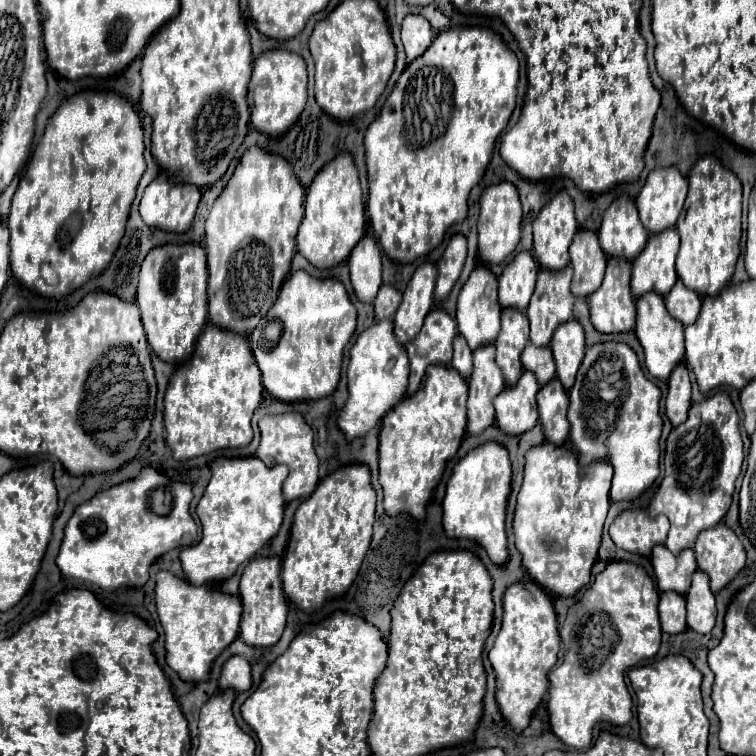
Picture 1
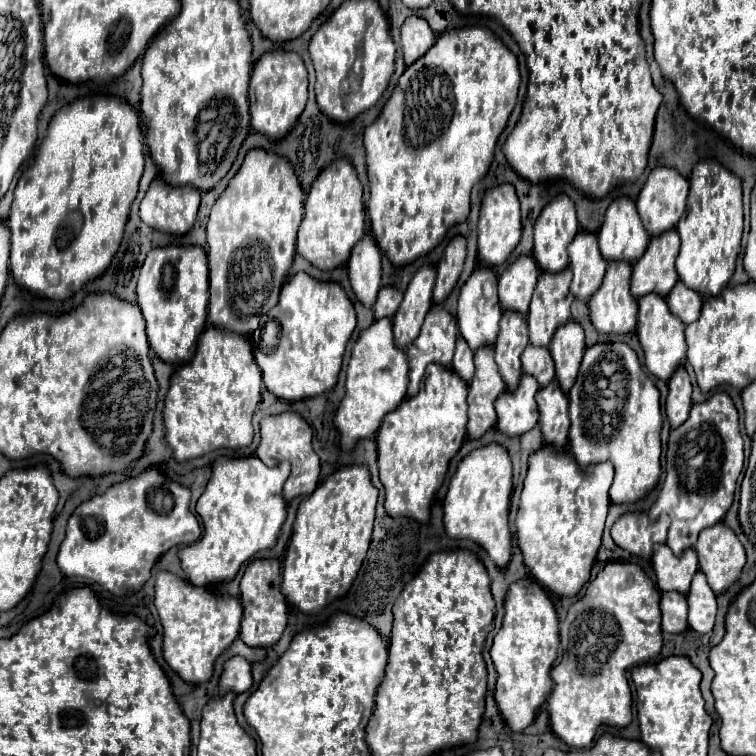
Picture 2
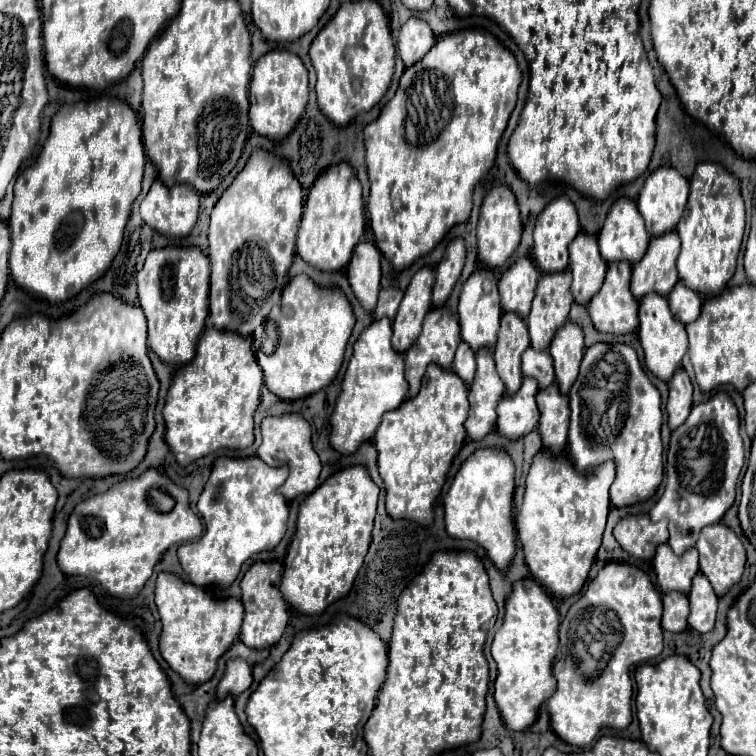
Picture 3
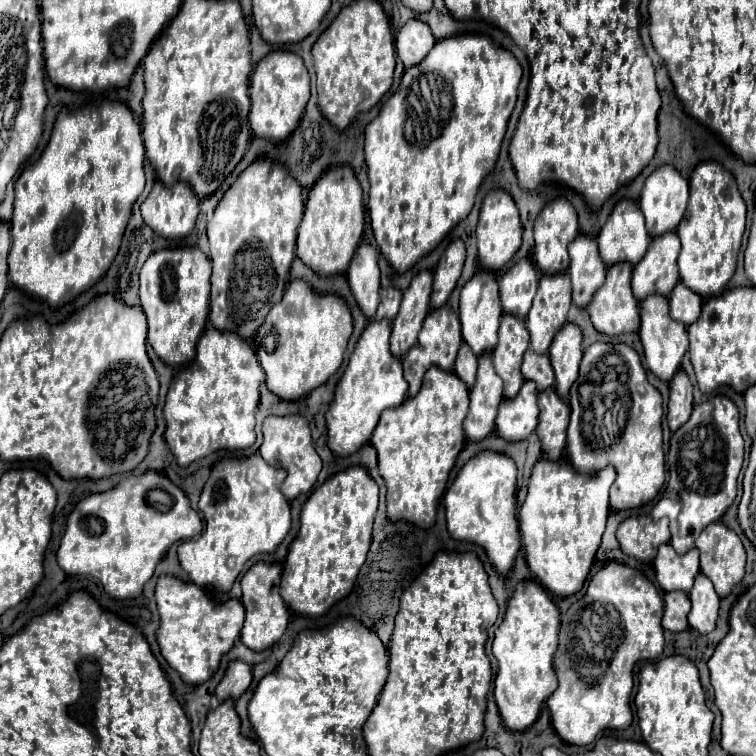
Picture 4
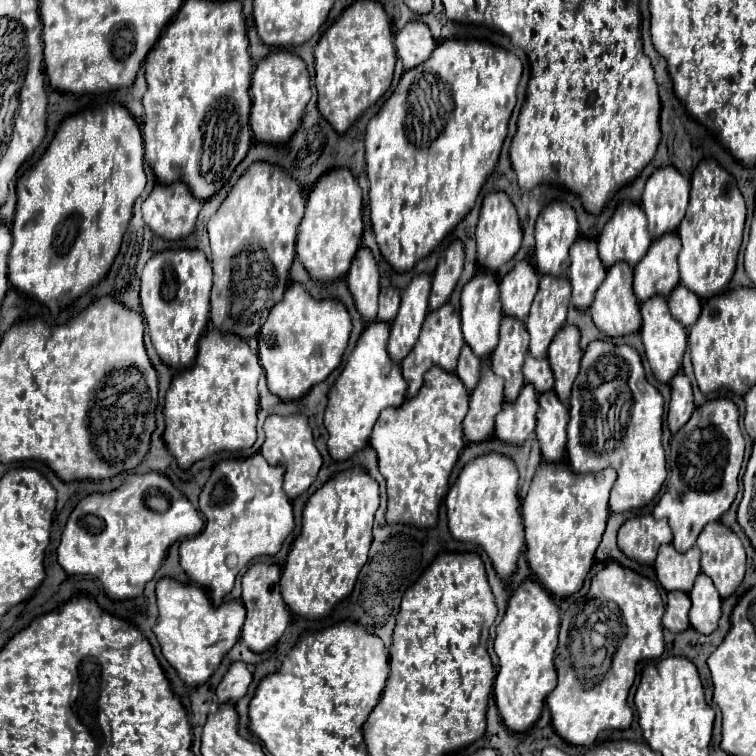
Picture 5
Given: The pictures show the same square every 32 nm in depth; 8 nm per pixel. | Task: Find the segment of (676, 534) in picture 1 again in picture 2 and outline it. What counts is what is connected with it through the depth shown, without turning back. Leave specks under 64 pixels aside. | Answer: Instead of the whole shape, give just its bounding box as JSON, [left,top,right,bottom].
[654,392,744,556]

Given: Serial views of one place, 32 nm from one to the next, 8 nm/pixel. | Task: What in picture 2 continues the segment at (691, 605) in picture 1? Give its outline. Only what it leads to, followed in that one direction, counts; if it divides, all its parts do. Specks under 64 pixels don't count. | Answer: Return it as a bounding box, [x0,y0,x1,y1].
[688,572,716,634]

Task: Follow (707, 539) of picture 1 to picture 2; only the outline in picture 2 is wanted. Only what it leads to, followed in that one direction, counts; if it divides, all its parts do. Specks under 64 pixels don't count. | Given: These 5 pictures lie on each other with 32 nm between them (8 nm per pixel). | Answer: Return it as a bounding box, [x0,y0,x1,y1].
[694,522,746,594]

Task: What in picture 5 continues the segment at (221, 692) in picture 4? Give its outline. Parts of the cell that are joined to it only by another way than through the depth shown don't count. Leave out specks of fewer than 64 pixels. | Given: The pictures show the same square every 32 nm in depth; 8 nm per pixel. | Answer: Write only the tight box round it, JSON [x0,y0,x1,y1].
[216,662,252,704]

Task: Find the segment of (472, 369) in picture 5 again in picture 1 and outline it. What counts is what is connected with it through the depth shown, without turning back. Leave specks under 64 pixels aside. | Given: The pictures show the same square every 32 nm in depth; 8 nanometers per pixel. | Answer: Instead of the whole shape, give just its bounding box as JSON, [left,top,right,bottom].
[452,334,472,378]

